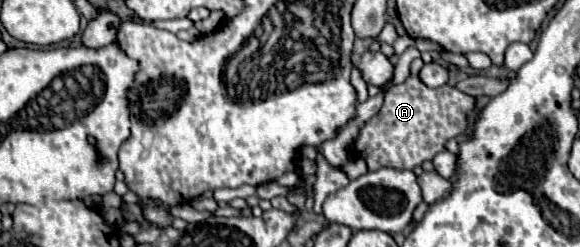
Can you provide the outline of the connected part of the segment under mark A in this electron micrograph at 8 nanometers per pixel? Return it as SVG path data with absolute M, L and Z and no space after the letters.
M421 58L413 60L411 76L403 84L391 86L385 94L383 108L359 128L359 134L351 144L351 152L353 156L365 160L369 170L385 166L413 170L425 160L433 160L439 152L445 152L447 140L467 130L467 116L475 108L475 98L449 84L441 88L425 86L419 82L421 66Z

